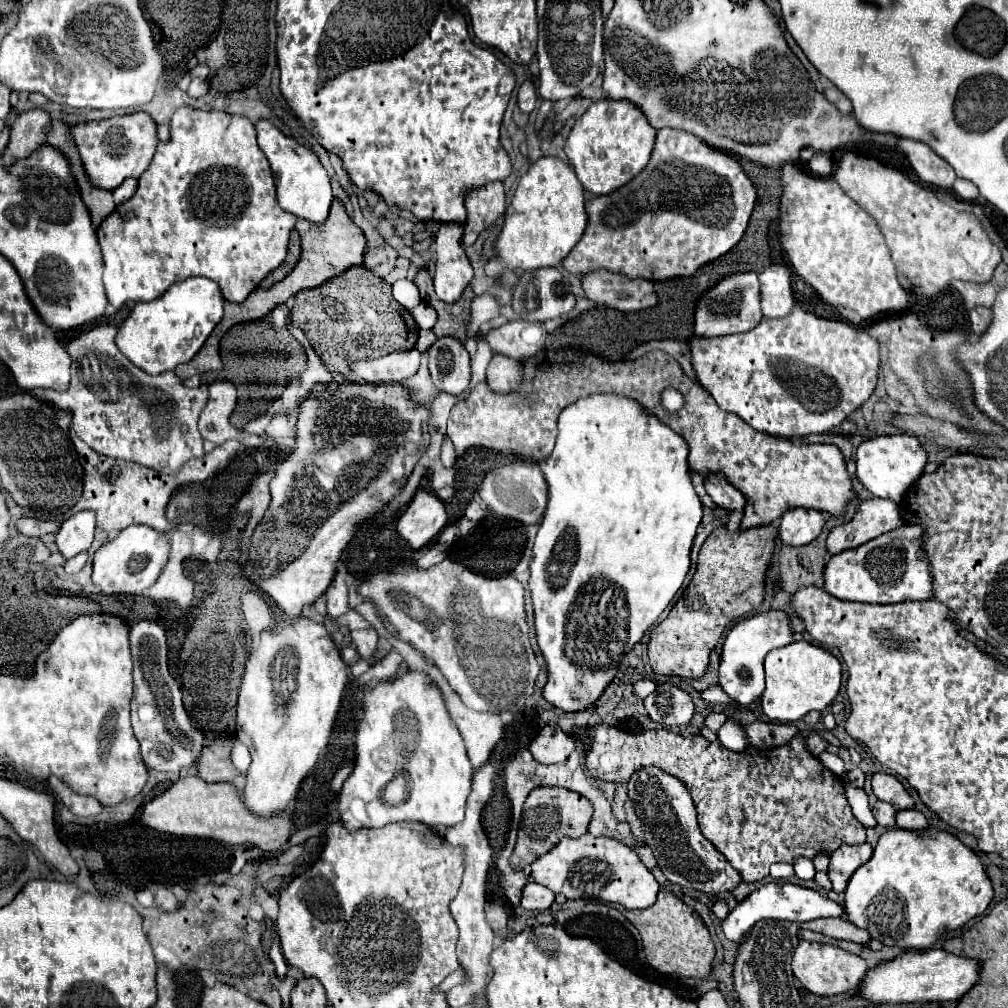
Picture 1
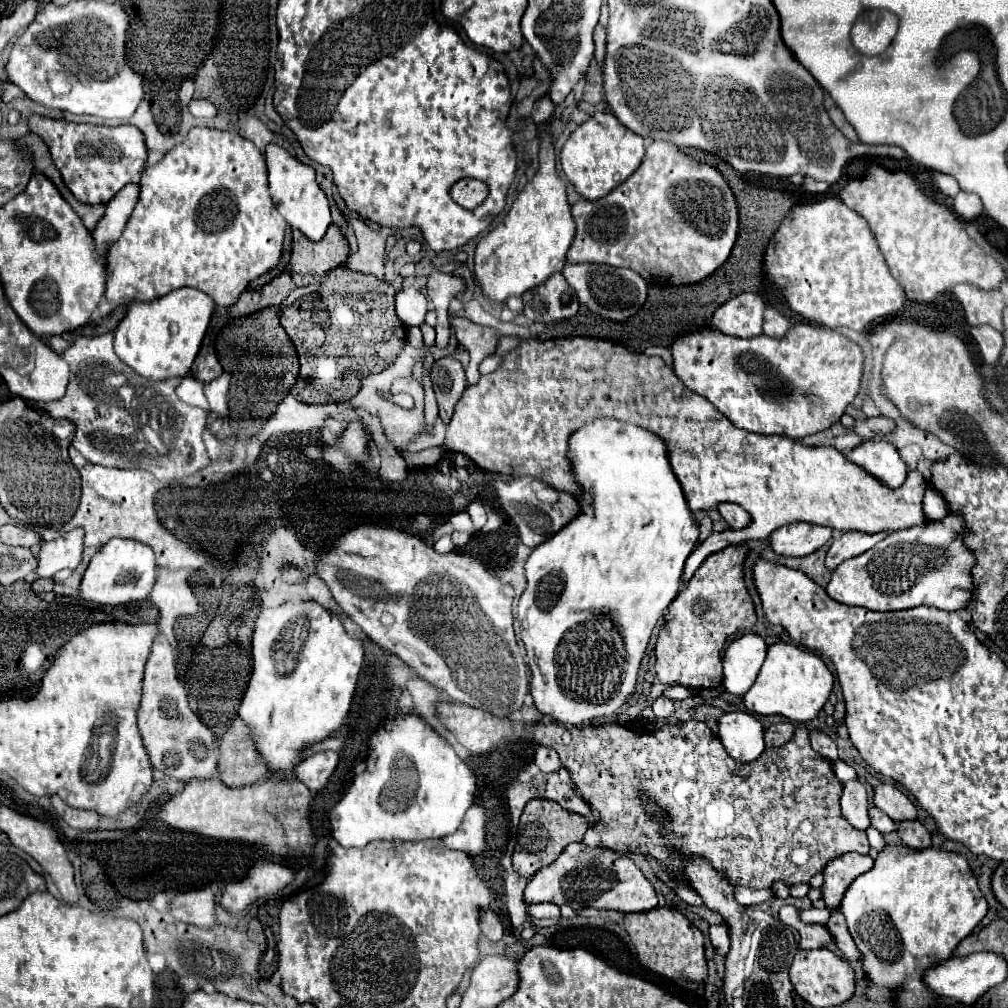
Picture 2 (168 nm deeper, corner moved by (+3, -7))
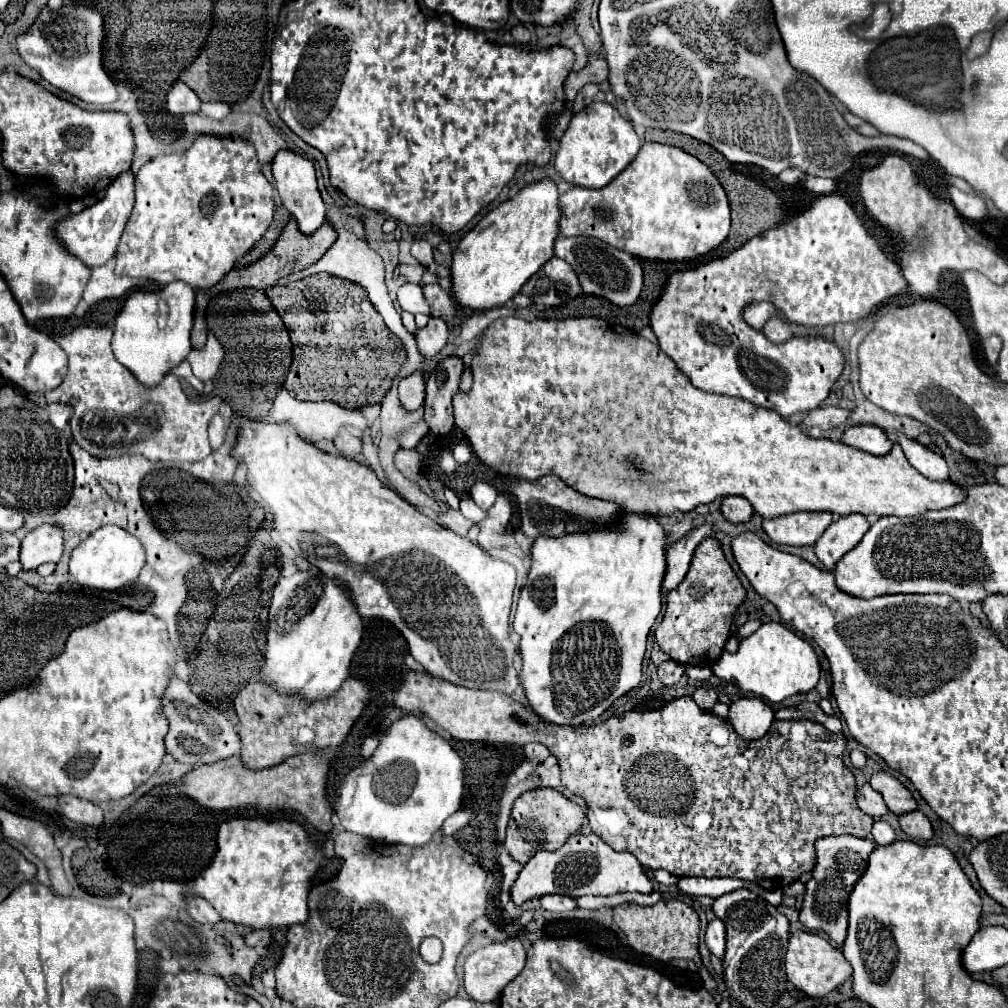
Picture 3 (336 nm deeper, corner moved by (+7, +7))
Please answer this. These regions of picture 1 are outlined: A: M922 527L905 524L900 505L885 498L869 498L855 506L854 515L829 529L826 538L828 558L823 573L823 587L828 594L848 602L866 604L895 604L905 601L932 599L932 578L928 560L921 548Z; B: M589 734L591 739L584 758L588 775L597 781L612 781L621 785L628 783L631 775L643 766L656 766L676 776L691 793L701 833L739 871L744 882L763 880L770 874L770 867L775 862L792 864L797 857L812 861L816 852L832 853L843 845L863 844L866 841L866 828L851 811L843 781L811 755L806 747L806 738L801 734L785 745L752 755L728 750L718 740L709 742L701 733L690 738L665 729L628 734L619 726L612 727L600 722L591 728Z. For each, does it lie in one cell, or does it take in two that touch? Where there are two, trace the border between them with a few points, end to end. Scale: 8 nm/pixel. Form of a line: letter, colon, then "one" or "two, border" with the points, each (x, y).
A: two, border (904, 524), (886, 531), (873, 539), (869, 539), (856, 547), (849, 547), (828, 556)
B: one

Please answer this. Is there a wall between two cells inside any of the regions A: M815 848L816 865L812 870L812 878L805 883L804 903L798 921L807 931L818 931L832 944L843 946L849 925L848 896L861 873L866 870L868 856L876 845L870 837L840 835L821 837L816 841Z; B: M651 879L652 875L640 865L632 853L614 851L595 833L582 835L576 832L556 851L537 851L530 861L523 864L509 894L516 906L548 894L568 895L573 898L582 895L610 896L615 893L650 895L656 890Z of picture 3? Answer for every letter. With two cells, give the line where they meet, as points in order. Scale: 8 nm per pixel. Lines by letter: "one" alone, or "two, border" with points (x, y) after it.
A: one
B: one

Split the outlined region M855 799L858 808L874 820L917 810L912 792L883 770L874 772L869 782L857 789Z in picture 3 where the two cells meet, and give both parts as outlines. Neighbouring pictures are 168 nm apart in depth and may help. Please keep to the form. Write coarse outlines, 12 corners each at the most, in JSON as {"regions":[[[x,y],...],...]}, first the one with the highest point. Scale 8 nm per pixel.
{"regions":[[[887,771],[869,785],[882,795],[890,815],[917,810],[912,792]],[[869,782],[857,789],[858,808],[874,820],[890,815],[884,798]]]}

